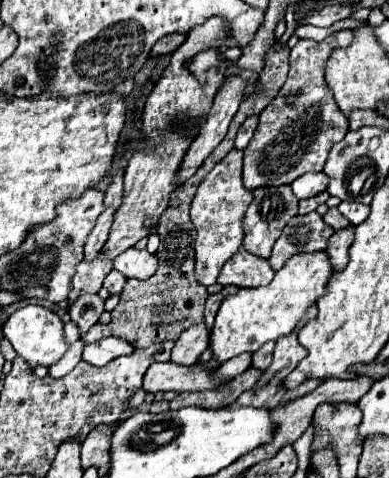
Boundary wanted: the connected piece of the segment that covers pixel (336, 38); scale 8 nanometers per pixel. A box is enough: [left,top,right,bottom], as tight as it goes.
[243,28,353,190]

